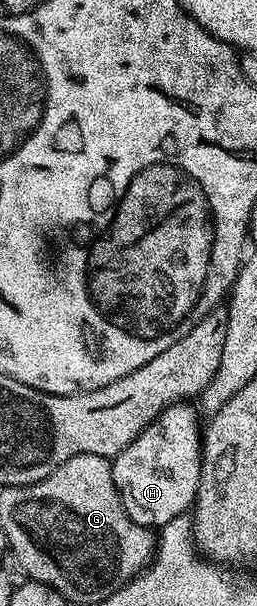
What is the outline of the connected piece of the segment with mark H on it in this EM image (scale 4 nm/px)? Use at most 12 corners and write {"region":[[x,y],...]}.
{"region":[[169,404],[119,456],[132,522],[162,529],[198,495],[202,436]]}

